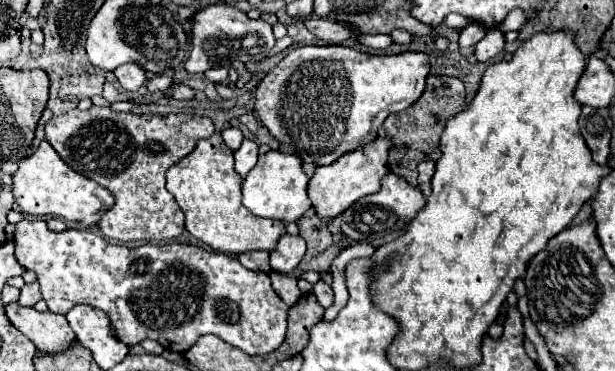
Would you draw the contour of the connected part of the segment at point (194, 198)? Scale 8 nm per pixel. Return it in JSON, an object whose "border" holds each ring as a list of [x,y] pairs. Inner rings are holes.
{"border":[[[218,131],[208,139],[202,139],[188,157],[168,171],[166,179],[166,189],[174,195],[186,215],[186,229],[216,251],[236,255],[256,249],[272,251],[286,233],[286,225],[278,219],[256,217],[242,205],[242,177],[234,171],[234,151],[224,143]]]}

